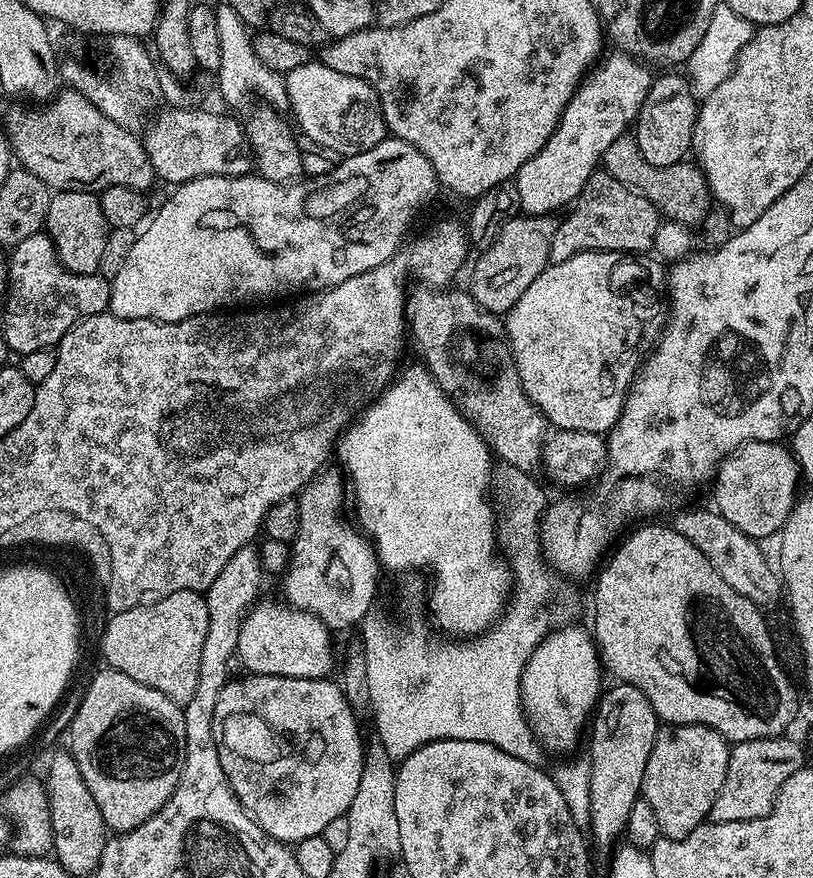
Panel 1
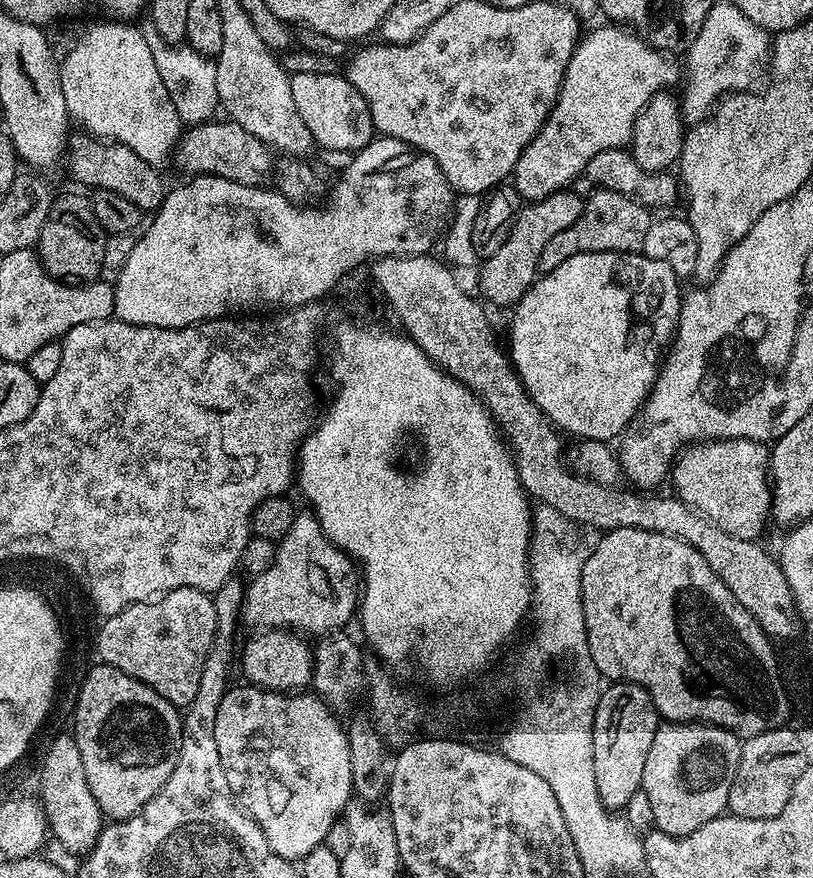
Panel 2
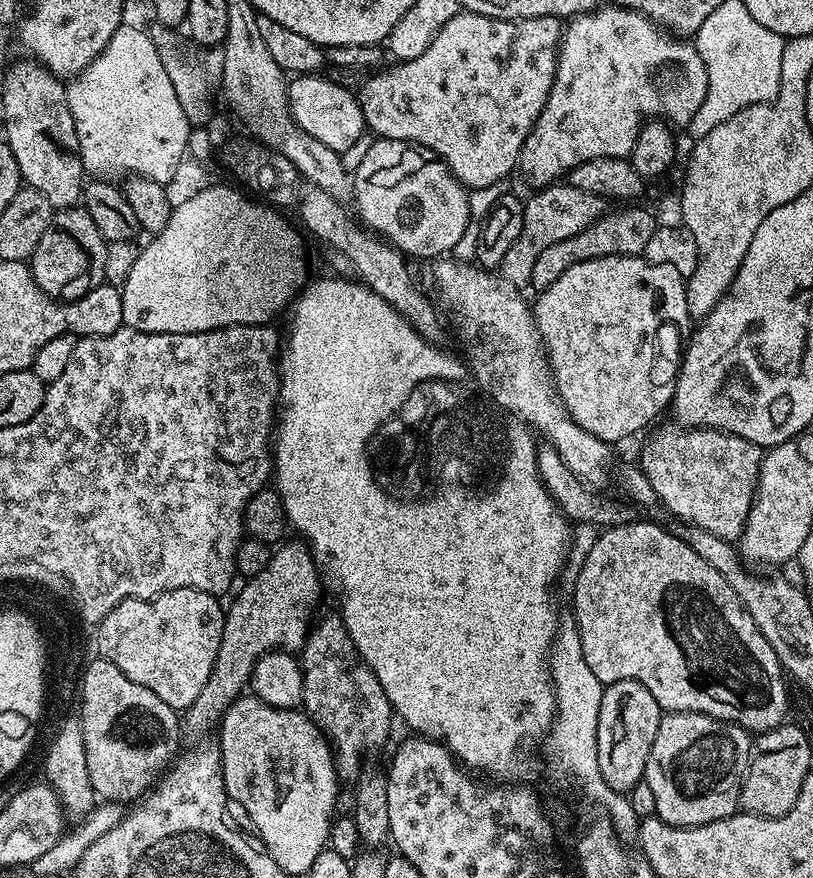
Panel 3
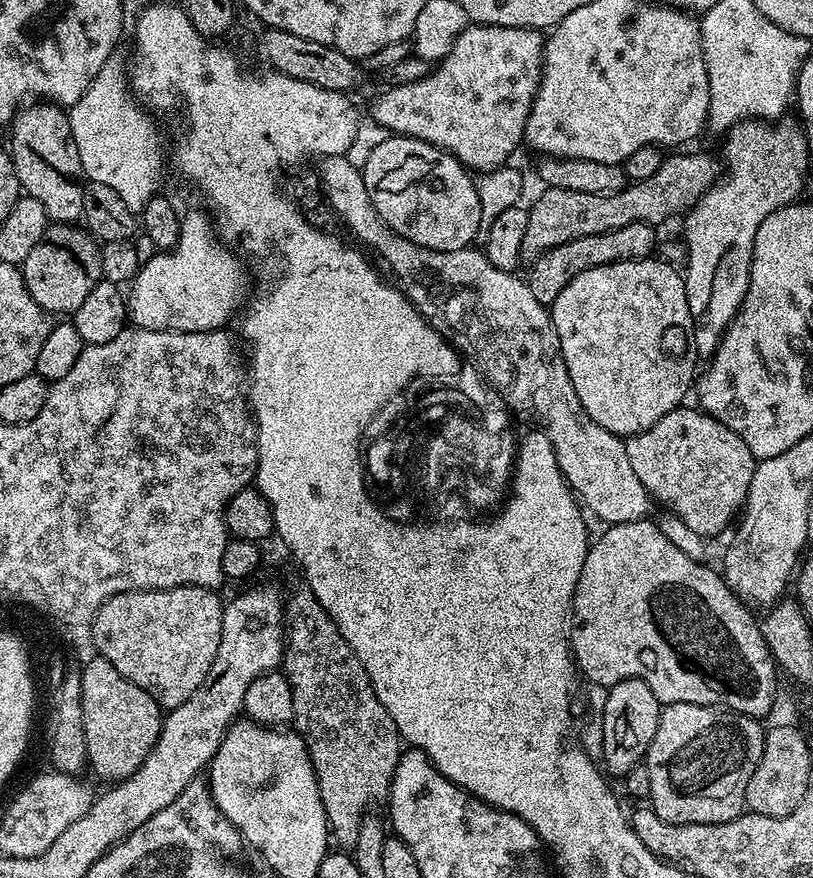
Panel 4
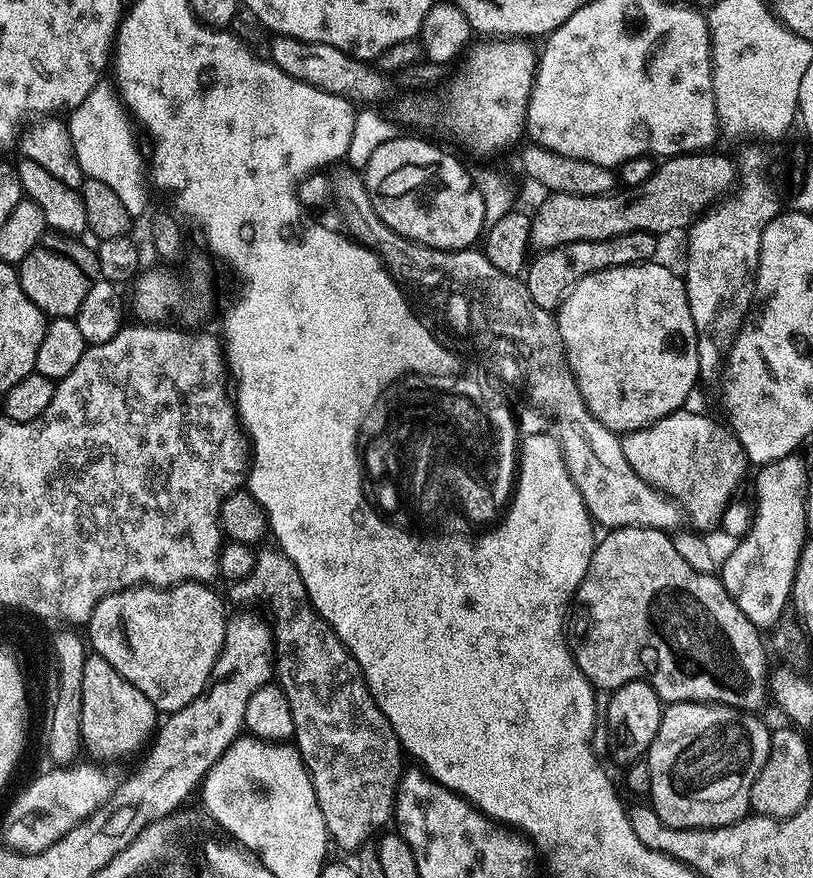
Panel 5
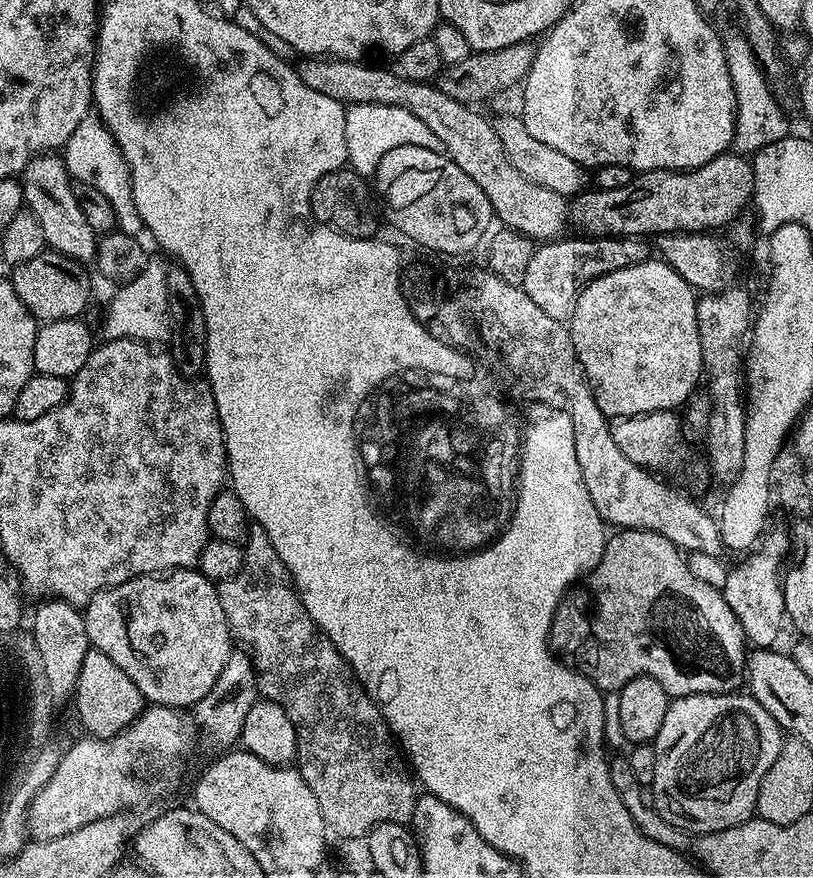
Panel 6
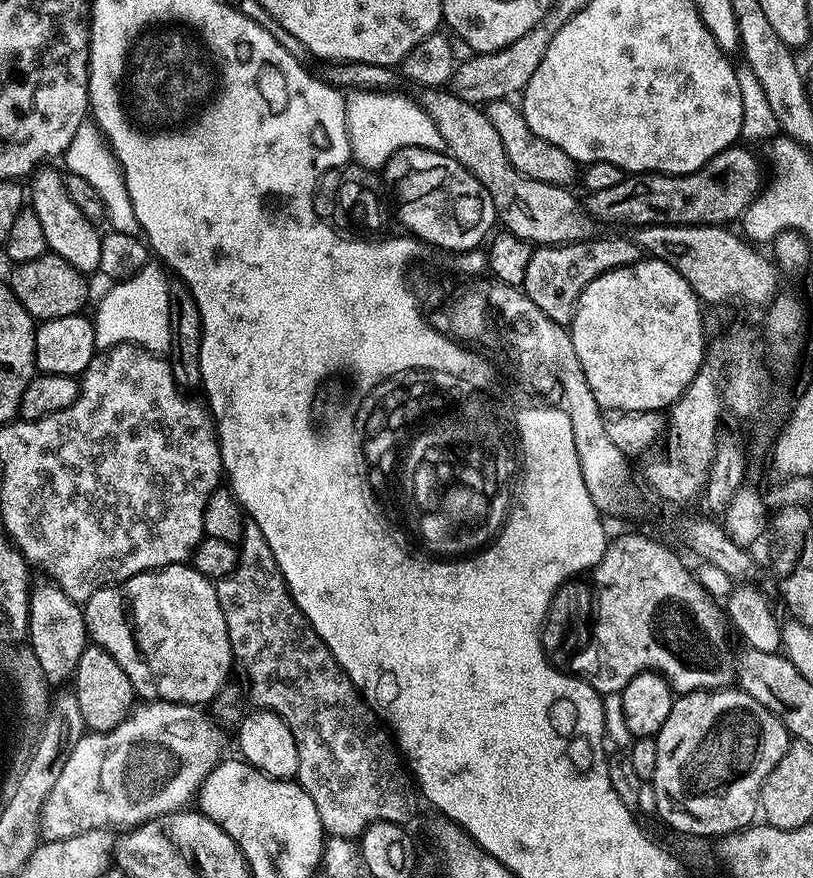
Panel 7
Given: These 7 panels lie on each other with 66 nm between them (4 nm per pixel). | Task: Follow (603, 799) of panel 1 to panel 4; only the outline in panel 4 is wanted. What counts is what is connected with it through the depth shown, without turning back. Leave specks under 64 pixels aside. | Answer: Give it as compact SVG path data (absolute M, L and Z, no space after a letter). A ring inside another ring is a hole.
M623 680L608 688L602 722L604 731L602 764L605 764L603 767L609 773L612 771L617 778L623 778L634 765L641 763L647 757L650 742L654 742L654 734L658 730L661 711L660 700L654 698L654 690L650 690L645 680Z

